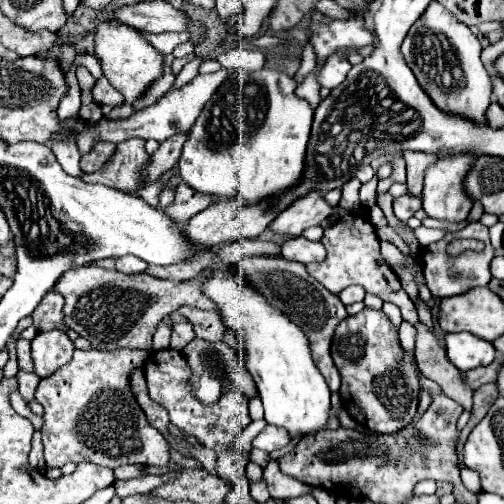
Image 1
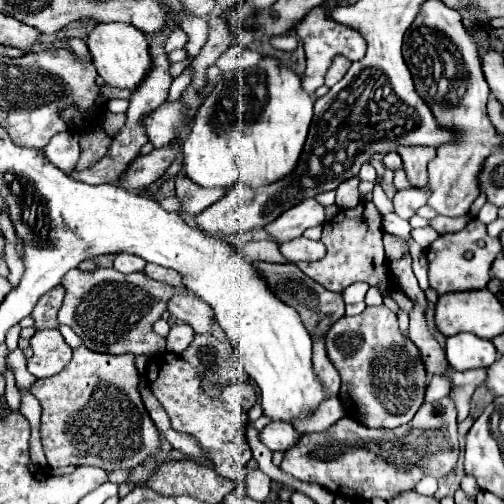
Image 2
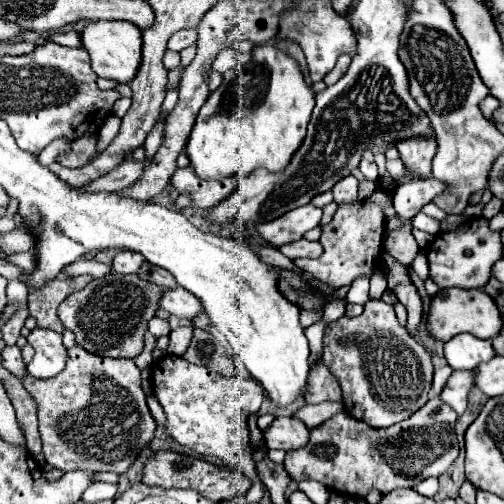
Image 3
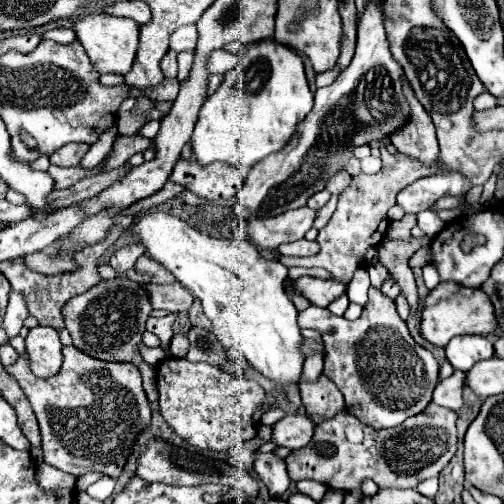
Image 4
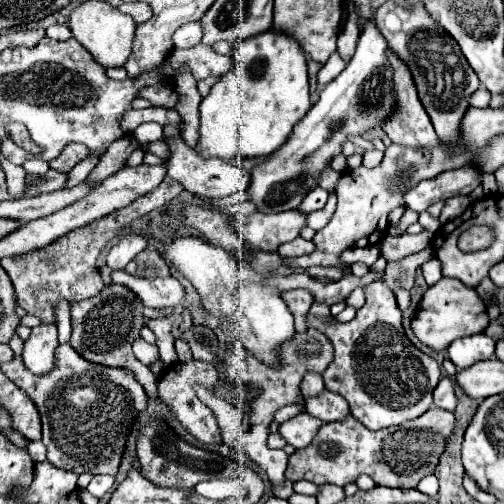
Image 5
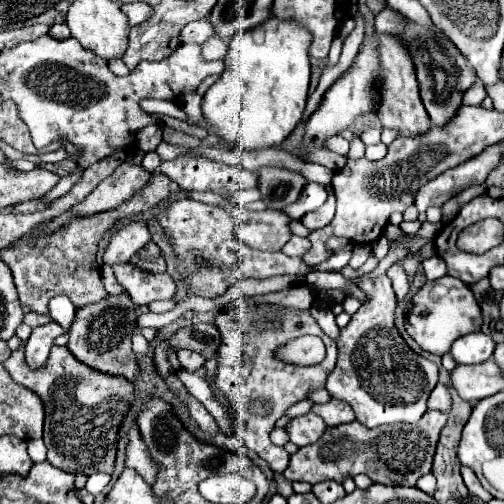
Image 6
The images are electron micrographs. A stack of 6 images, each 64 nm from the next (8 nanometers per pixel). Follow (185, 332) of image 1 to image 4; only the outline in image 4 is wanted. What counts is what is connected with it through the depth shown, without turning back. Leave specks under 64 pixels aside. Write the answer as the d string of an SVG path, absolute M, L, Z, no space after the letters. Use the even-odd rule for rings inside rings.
M178 332L172 336L172 342L170 342L170 354L174 358L184 358L188 352L188 336L184 332Z

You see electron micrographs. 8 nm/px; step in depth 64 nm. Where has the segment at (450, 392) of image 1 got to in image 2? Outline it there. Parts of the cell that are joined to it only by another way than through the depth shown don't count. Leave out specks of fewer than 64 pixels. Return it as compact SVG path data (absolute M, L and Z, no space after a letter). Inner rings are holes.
M414 304L414 312L410 314L410 340L416 344L430 378L438 376L438 374L452 376L454 370L452 370L452 366L448 366L444 348L430 334L430 330L426 326L426 318L424 318L420 306L416 306L416 304Z

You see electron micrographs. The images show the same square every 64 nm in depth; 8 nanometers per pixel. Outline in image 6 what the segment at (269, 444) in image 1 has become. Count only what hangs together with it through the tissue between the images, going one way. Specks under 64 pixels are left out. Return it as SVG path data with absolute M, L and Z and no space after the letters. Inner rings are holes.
M312 412L298 416L298 418L292 418L286 424L286 432L290 436L290 442L294 442L296 446L314 444L322 436L324 428L326 428L324 420L320 420L320 416L312 414Z

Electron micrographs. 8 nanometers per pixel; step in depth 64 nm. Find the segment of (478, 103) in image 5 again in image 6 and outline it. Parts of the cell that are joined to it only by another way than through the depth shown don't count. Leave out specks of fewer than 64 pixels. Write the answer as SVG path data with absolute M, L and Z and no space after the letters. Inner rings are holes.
M476 84L474 88L470 88L470 90L466 92L466 104L480 106L480 104L482 104L482 100L484 100L486 96L488 96L488 94L486 94L486 88L484 88L484 84Z

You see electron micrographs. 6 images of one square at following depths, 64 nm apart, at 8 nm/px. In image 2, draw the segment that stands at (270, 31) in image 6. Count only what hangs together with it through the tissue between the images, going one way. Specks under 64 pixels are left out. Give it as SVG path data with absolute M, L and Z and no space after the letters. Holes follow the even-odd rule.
M262 58L260 66L222 74L222 80L212 88L208 98L198 108L192 130L182 144L182 172L202 188L232 190L238 182L256 190L290 176L300 160L308 128L312 122L314 102L306 92L300 92L300 76L290 68L280 66L272 58Z

